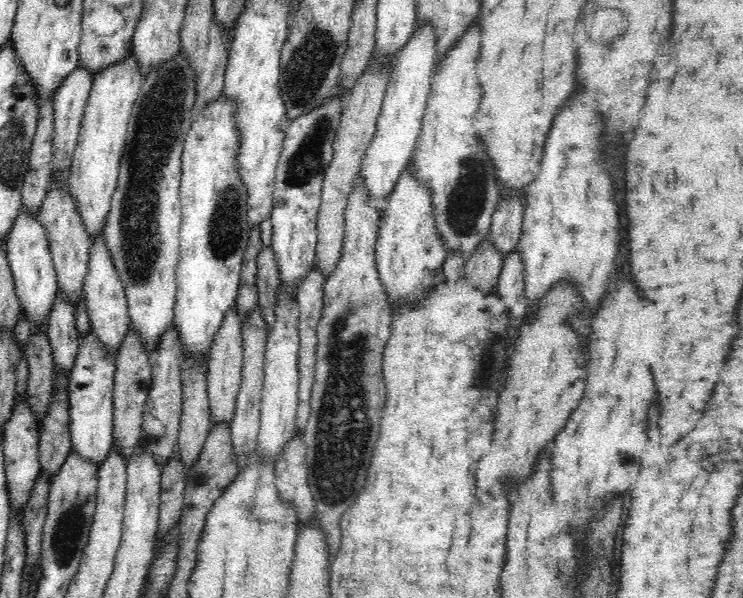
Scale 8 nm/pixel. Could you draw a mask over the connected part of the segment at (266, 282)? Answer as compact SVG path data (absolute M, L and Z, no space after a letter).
M271 245L262 248L257 257L257 291L259 309L265 320L267 330L274 324L274 304L279 290L279 272L276 265L276 255Z

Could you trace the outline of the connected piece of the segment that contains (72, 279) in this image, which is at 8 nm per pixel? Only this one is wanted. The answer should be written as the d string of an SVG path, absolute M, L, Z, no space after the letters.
M50 184L37 216L48 239L49 252L52 253L53 266L58 274L59 291L72 302L72 306L78 312L78 302L88 272L90 244L86 227L68 189L61 188L60 184Z

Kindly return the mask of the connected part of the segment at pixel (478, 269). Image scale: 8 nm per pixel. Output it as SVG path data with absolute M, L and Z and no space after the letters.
M488 232L487 240L483 241L479 252L468 258L467 265L464 266L466 280L474 288L481 290L482 294L492 294L503 267L503 258L493 246L489 234L490 232Z

